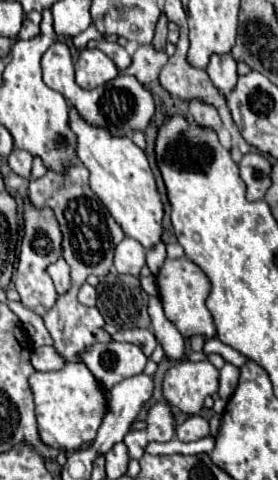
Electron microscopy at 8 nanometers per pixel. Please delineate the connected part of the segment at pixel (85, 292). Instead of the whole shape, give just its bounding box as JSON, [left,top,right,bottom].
[79,283,97,305]

